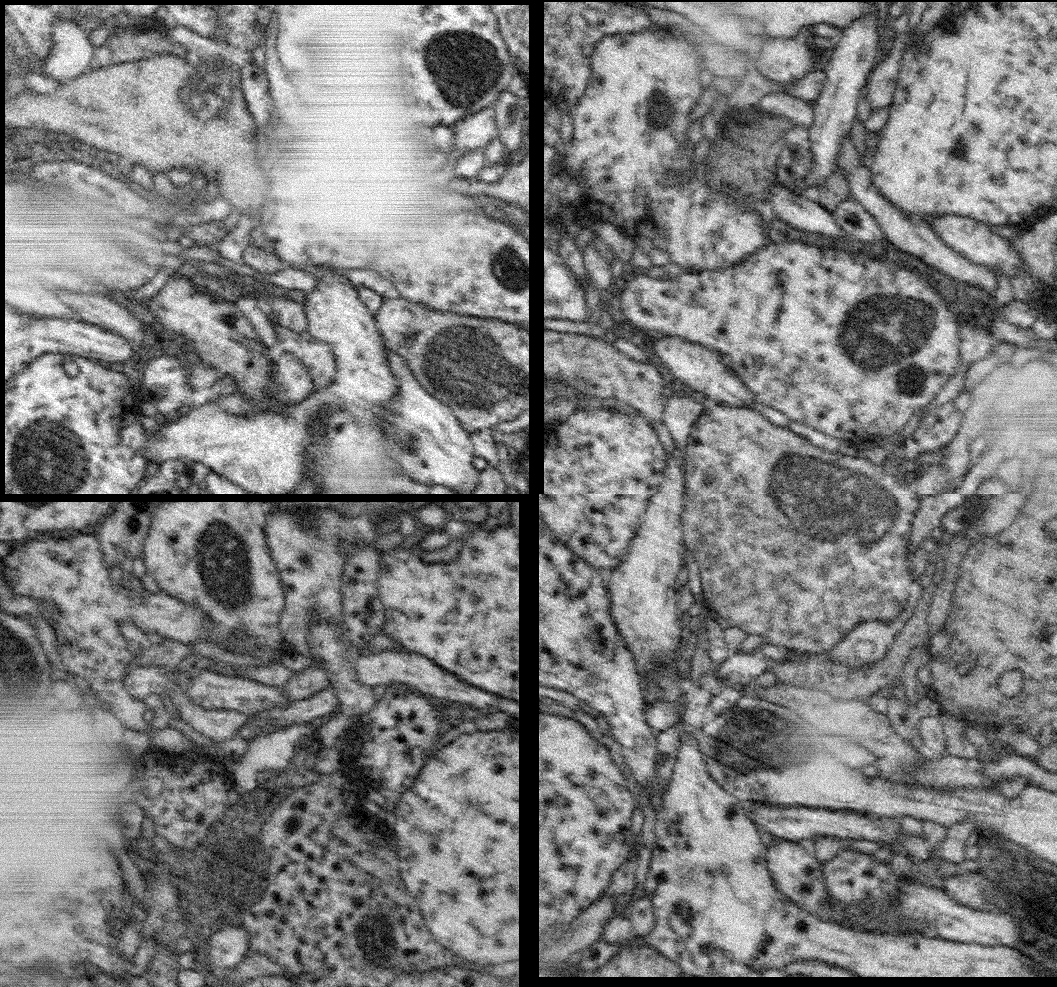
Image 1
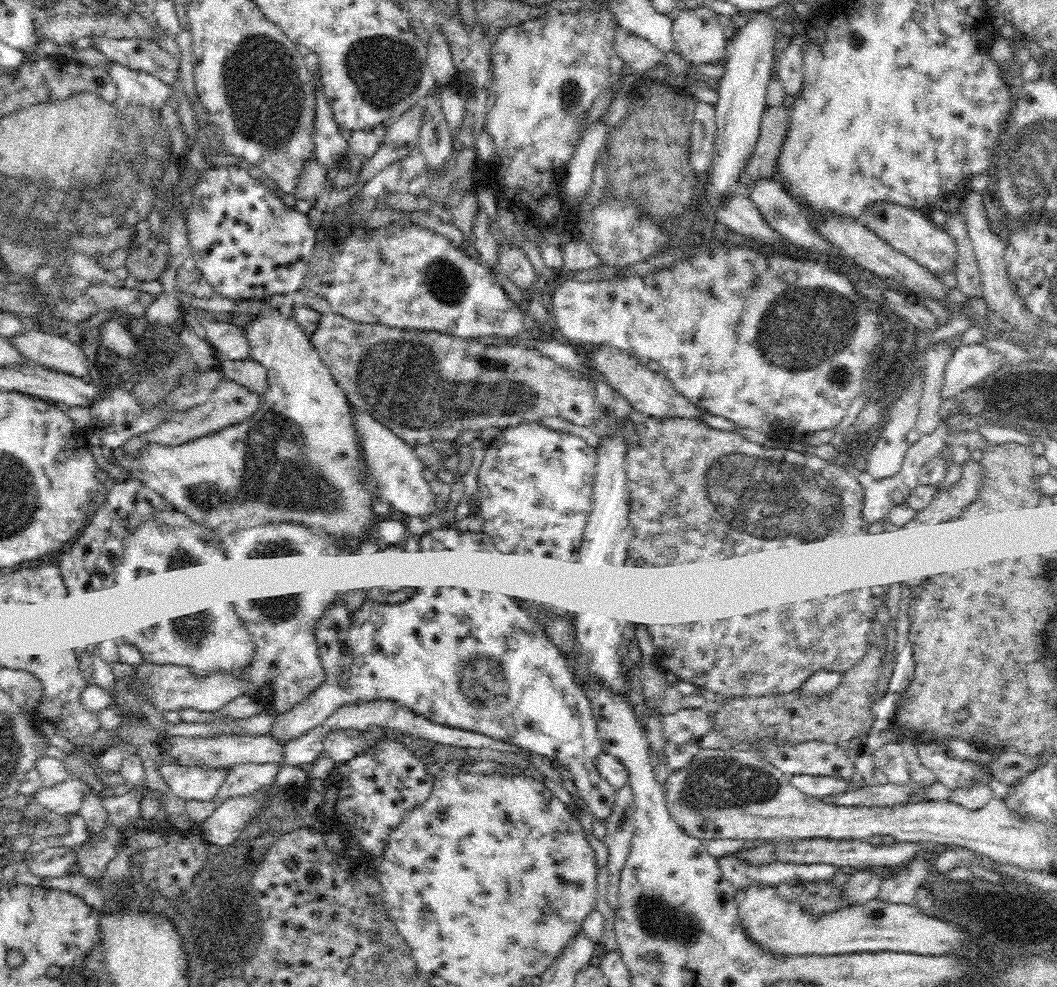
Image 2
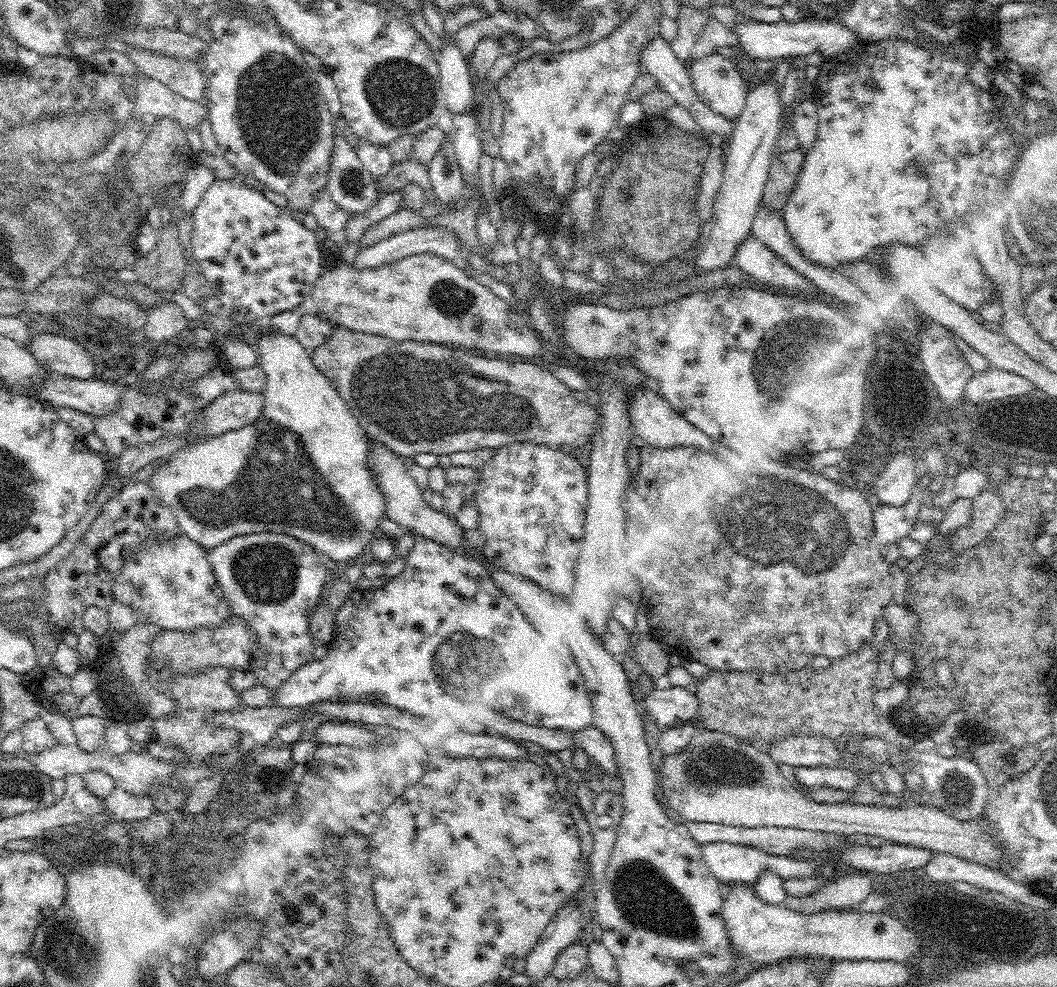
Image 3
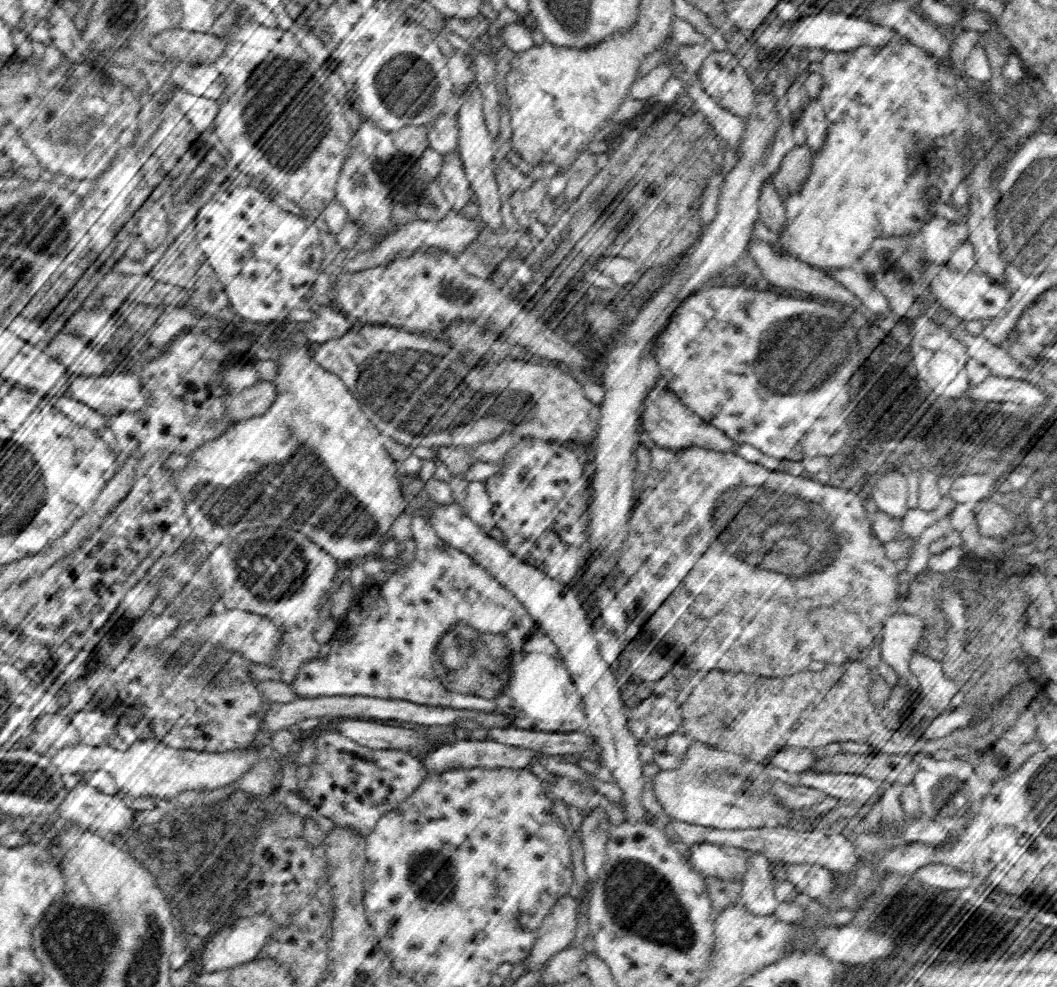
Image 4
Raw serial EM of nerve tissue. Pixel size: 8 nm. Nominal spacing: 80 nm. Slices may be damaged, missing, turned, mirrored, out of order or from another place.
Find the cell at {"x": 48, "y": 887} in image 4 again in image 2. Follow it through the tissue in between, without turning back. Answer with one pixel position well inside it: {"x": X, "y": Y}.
{"x": 51, "y": 927}

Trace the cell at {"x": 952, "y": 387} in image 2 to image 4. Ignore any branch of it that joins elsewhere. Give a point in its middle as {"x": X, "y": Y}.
{"x": 995, "y": 389}

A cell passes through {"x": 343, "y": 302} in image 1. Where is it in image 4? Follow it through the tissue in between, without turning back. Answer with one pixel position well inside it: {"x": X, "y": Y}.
{"x": 314, "y": 463}

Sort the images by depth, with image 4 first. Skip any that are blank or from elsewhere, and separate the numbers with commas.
4, 3, 2, 1

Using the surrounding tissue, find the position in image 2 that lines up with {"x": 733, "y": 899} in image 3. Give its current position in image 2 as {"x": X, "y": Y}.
{"x": 747, "y": 907}

